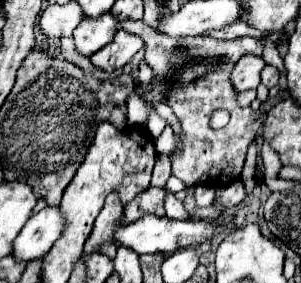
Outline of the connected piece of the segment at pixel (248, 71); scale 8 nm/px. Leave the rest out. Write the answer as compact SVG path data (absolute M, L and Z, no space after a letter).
M242 56L238 62L236 62L236 68L232 68L232 86L234 90L240 94L244 90L252 90L260 84L260 72L262 68L266 66L266 62L260 58L260 56Z

